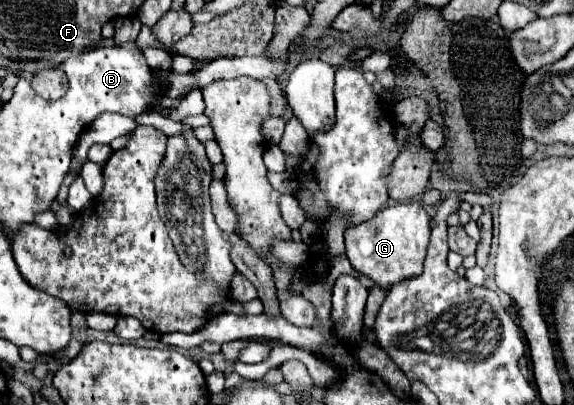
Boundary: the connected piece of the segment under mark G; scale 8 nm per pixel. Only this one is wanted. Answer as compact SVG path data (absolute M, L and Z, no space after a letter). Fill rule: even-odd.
M395 204L377 212L369 222L347 226L345 250L351 266L371 278L381 290L389 290L401 280L419 276L429 244L429 220L431 216L425 212L423 204Z

